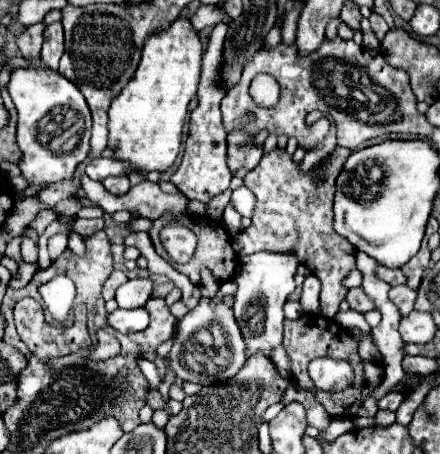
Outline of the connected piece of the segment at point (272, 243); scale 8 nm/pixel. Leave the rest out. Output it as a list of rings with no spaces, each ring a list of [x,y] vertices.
[[[336,148],[326,160],[322,160],[310,172],[302,172],[300,164],[292,160],[286,150],[272,150],[262,156],[258,166],[244,176],[244,186],[256,196],[252,224],[240,232],[232,246],[236,246],[238,258],[266,250],[266,252],[294,252],[298,260],[322,282],[320,314],[334,318],[338,304],[346,298],[348,288],[342,286],[342,278],[356,268],[356,250],[346,238],[332,228],[332,204],[336,178],[342,172],[346,158],[352,152],[348,148]]]

